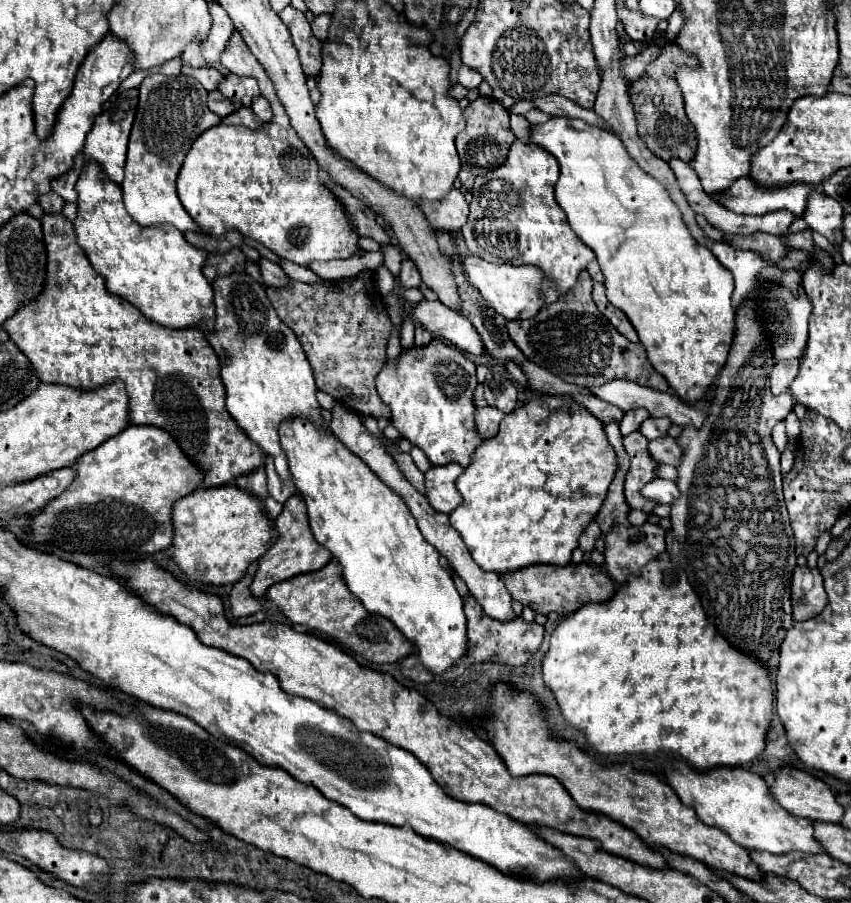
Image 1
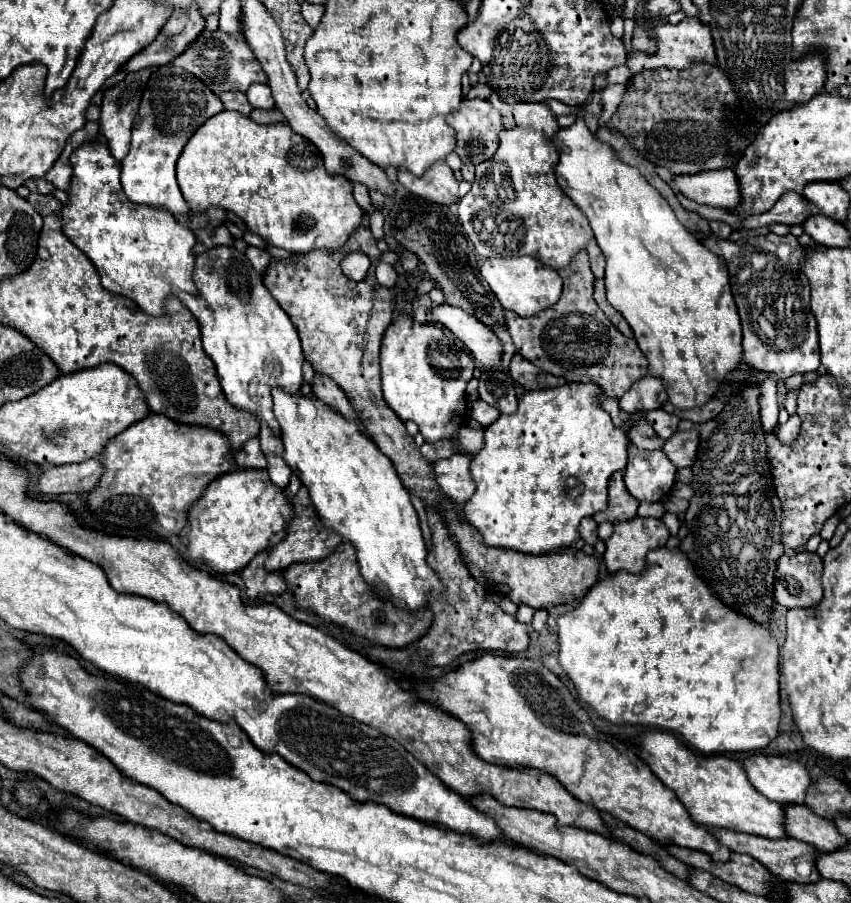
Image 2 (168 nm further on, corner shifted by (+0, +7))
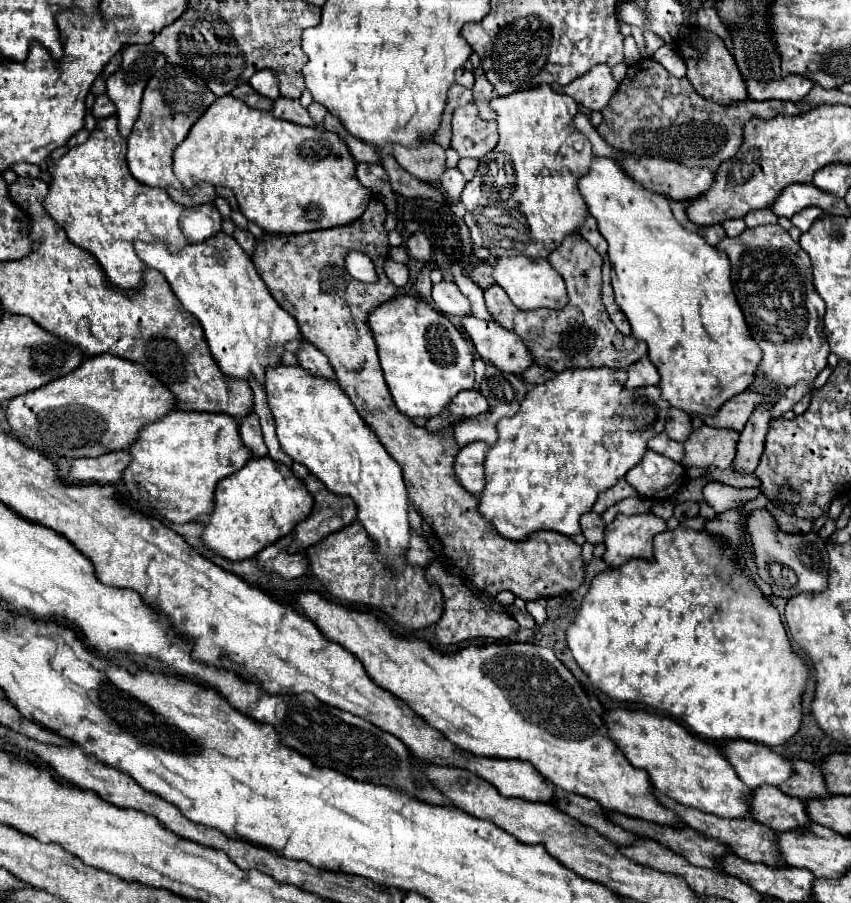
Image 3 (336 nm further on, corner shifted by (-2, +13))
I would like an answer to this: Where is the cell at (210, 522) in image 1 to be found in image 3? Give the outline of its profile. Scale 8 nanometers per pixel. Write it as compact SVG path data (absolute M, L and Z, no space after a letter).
M270 456L252 458L252 460L248 460L248 464L242 470L238 470L236 474L218 482L216 498L214 498L214 512L202 534L204 546L234 562L250 558L250 556L258 554L262 548L266 548L266 546L274 544L276 540L284 538L286 534L290 534L294 530L294 526L310 514L312 504L314 504L314 500L312 500L310 492L306 490L304 482L292 474L290 466L278 464Z

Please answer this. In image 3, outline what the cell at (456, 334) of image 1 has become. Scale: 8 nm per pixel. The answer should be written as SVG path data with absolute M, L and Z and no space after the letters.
M466 316L462 318L462 326L472 338L478 354L486 362L494 364L500 372L512 372L520 376L534 364L522 338L502 328L500 324L486 322L476 316Z

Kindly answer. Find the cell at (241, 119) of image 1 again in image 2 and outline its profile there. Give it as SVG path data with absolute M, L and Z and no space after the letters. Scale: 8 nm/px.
M252 110L250 118L258 124L272 124L272 122L286 122L280 110Z

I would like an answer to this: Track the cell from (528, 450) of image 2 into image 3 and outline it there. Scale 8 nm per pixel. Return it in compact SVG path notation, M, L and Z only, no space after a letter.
M570 368L566 372L560 372L556 374L552 380L544 382L544 384L538 384L534 390L530 390L518 410L516 416L512 418L502 418L498 422L498 440L496 444L490 448L488 456L486 456L486 478L488 478L488 484L482 492L482 498L480 498L480 512L482 516L492 522L496 526L496 530L508 538L508 540L524 540L528 534L536 532L536 530L554 530L554 532L560 532L560 534L566 534L566 536L574 536L580 532L580 526L578 526L578 520L584 512L590 512L594 502L596 502L596 496L602 492L602 490L608 490L610 486L614 486L630 468L634 468L644 452L648 450L648 438L654 438L658 436L660 432L664 432L664 424L666 424L666 418L668 418L668 410L670 410L670 404L664 402L660 398L660 388L658 386L646 386L646 388L636 388L636 390L626 390L624 388L624 382L626 382L626 372L610 372L610 368Z

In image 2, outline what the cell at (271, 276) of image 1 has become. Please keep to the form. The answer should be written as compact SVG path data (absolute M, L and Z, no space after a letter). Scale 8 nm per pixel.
M248 246L246 256L248 256L248 260L252 262L252 266L254 266L254 270L256 270L258 274L264 274L264 270L266 270L266 268L270 266L270 262L272 262L272 256L270 256L266 250L256 248L256 246Z

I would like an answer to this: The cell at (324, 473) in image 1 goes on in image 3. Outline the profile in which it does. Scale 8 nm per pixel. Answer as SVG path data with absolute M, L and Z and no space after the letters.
M280 364L278 368L266 368L264 386L282 450L294 462L304 464L330 492L350 496L356 502L358 520L374 538L382 560L404 556L410 540L410 524L402 470L380 440L376 440L376 434L360 418L338 382L310 376L302 366Z

